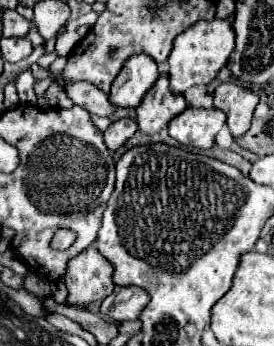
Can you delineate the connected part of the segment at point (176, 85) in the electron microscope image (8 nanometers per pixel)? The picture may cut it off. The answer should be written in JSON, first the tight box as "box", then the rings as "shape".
{"box":[168,20,234,94],"shape":[[[212,20],[212,22],[196,22],[184,34],[174,40],[172,52],[168,56],[170,64],[170,90],[174,94],[184,94],[190,86],[210,84],[222,66],[226,66],[230,54],[234,50],[234,30],[228,20]]]}

